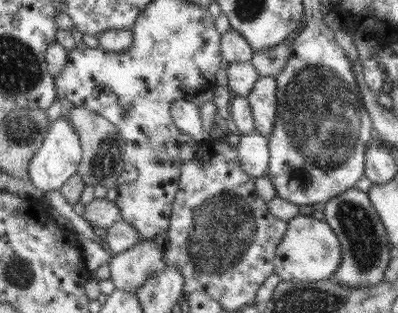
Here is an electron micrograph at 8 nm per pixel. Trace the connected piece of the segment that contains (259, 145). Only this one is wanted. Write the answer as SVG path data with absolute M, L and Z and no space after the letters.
M255 129L253 133L240 137L237 148L239 163L245 173L255 178L266 175L270 160L267 137Z

